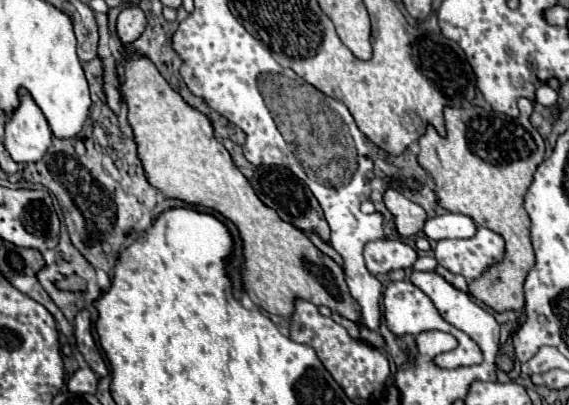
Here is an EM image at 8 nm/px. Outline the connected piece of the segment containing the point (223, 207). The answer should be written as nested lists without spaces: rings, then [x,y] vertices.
[[[141,55],[125,61],[125,83],[121,85],[129,109],[129,123],[139,145],[147,179],[167,197],[177,197],[185,203],[201,203],[217,209],[231,219],[243,239],[245,255],[245,293],[255,305],[267,313],[291,319],[295,301],[305,299],[313,305],[325,305],[333,313],[353,321],[359,327],[359,339],[371,347],[385,349],[385,339],[379,331],[367,329],[361,321],[359,303],[351,297],[343,279],[343,269],[325,253],[321,253],[307,233],[283,221],[275,209],[263,205],[247,177],[233,163],[229,151],[215,139],[211,119],[183,101],[171,85],[159,75],[155,65]]]

